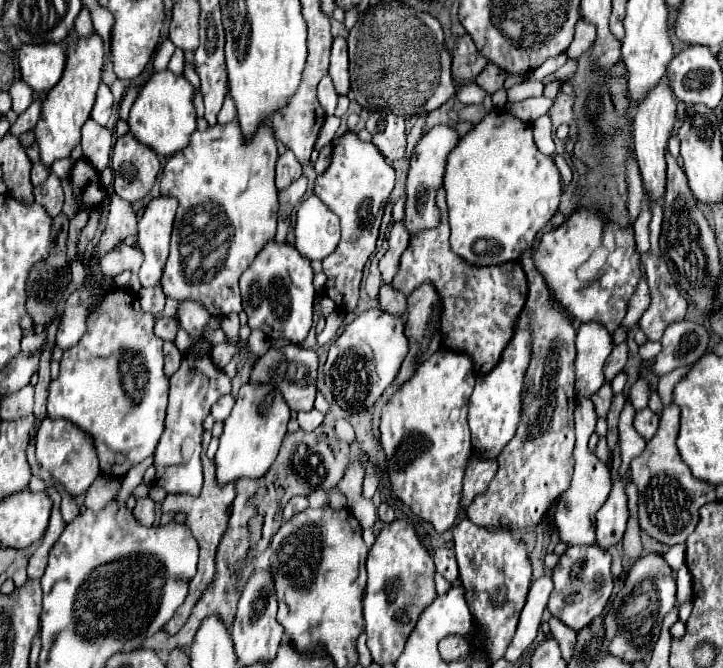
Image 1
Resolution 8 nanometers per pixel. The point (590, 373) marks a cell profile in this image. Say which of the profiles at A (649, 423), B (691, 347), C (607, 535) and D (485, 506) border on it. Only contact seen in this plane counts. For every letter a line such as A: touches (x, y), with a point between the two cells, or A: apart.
A: apart
B: apart
C: apart
D: touches (574, 360)

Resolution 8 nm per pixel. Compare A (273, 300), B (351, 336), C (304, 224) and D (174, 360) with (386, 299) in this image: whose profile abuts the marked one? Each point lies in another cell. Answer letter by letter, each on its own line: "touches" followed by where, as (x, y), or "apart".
A: apart
B: touches (391, 312)
C: apart
D: apart

